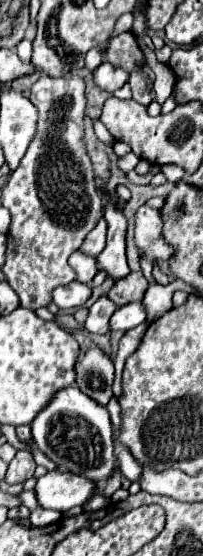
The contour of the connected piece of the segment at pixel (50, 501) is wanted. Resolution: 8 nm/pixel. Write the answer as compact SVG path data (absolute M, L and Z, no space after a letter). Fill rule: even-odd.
M52 470L38 478L36 482L36 498L42 508L66 512L74 506L82 506L88 498L92 498L96 484L86 480L84 476L70 474L66 470Z

